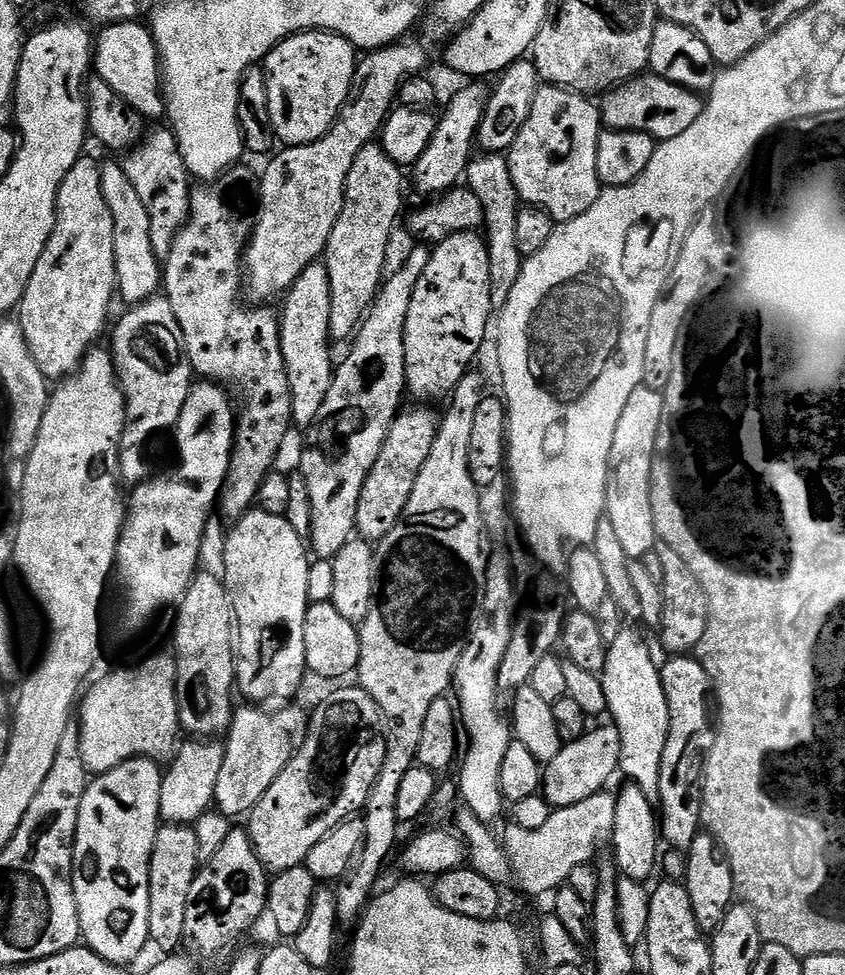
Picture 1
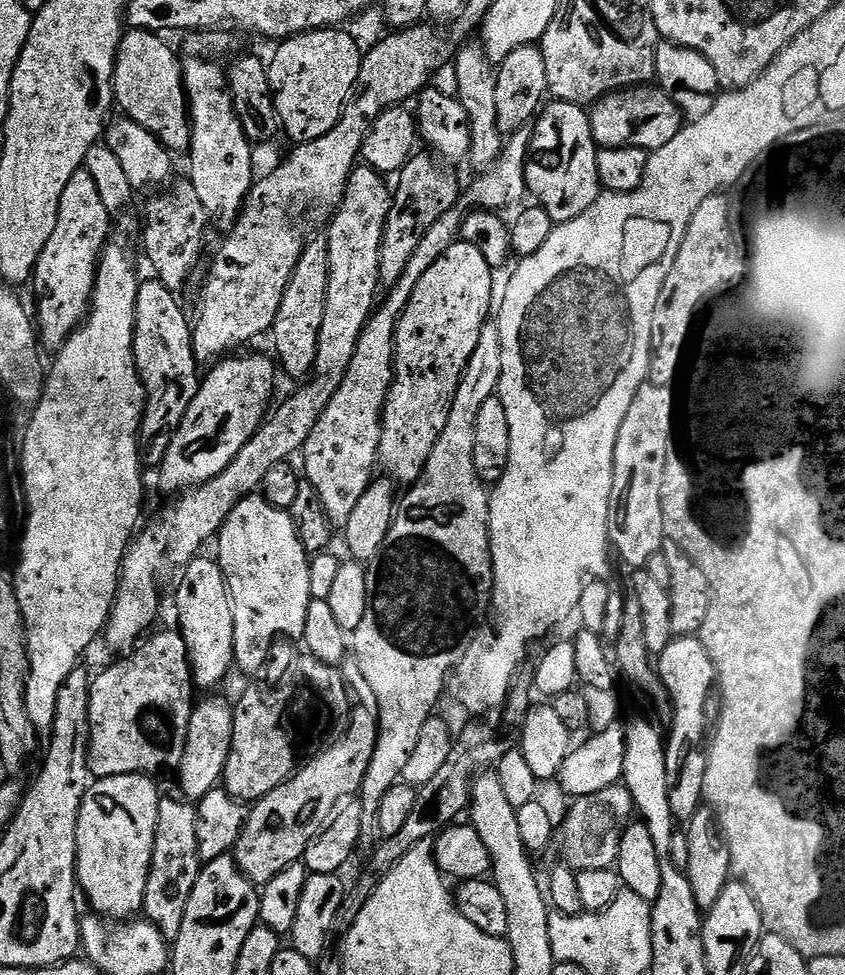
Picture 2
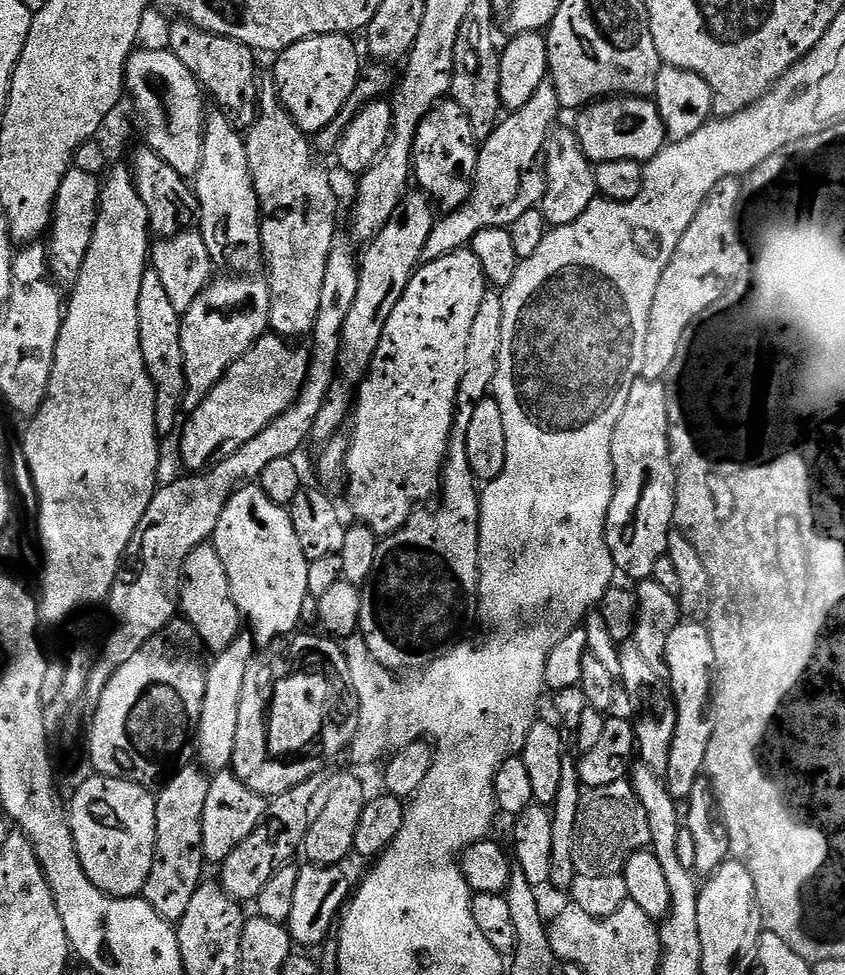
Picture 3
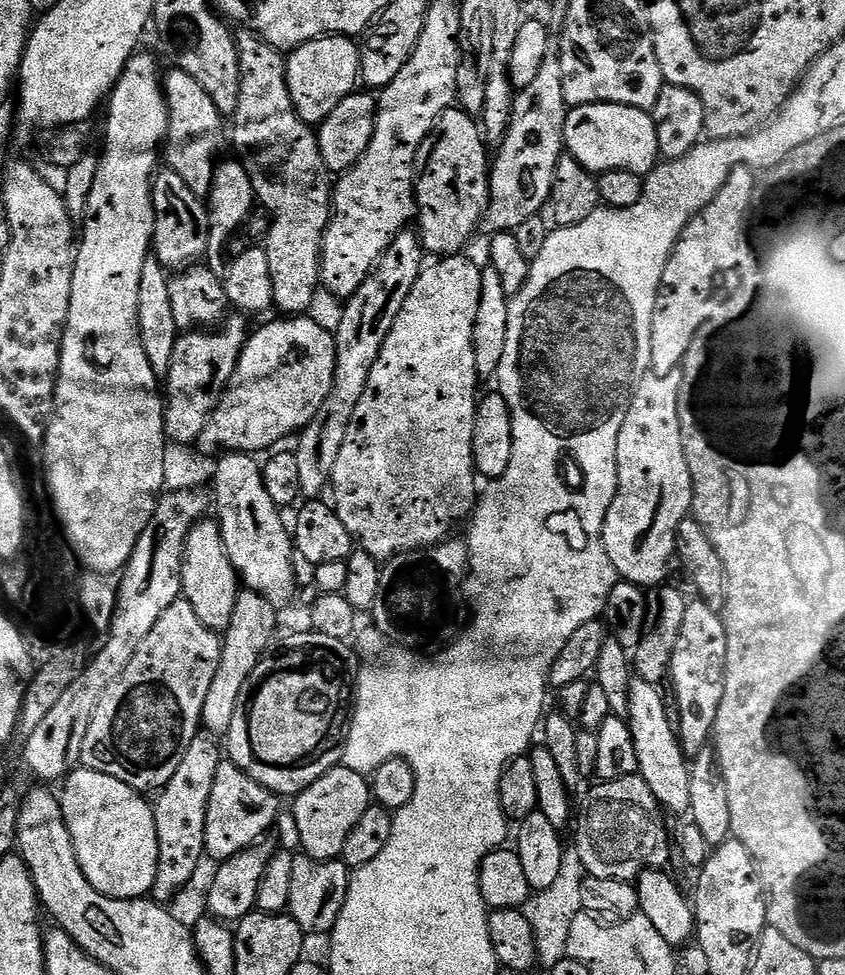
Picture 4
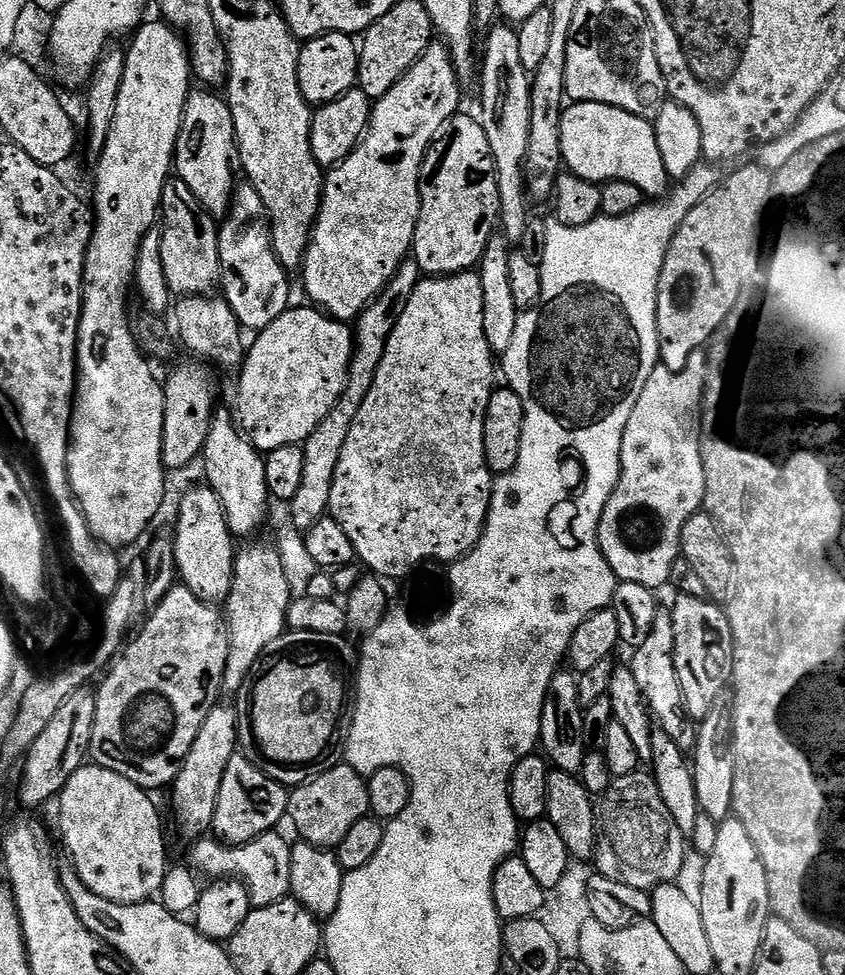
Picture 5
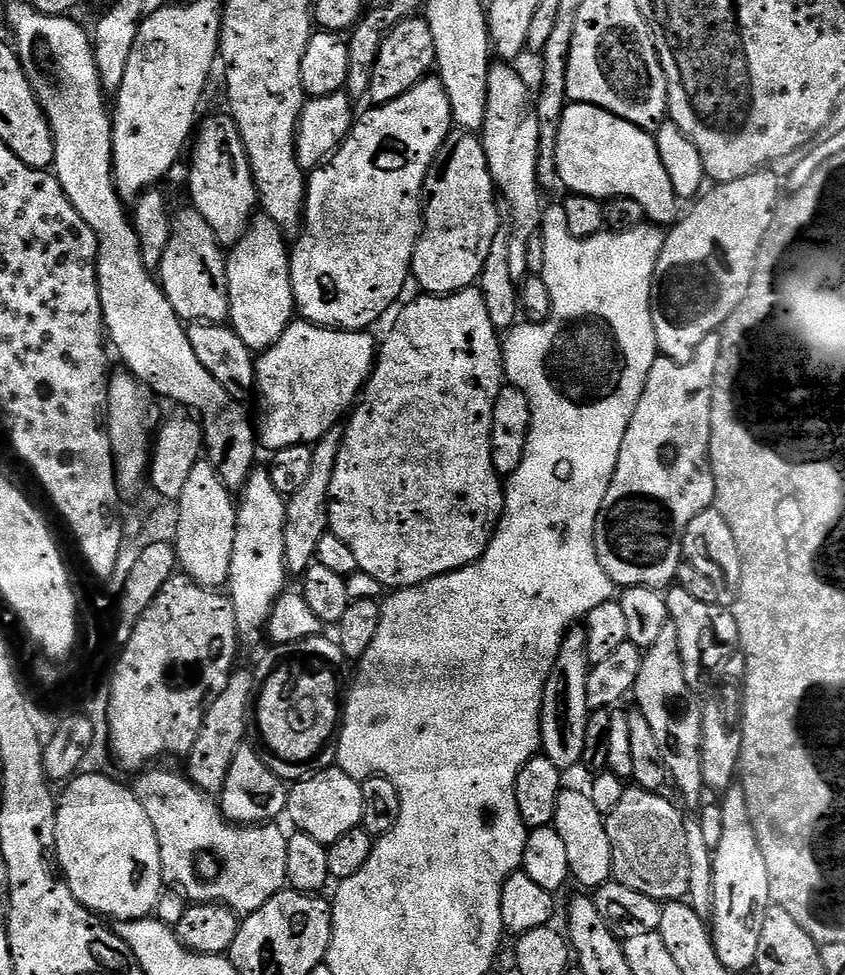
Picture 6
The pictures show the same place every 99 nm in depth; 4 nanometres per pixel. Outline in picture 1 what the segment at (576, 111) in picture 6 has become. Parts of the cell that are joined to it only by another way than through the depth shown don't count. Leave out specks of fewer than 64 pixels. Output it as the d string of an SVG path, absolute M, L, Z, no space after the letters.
M655 74L635 76L620 87L603 93L601 100L604 101L599 101L598 107L605 129L613 132L647 132L657 142L678 138L678 134L682 134L682 130L687 130L690 126L694 126L694 122L698 122L698 114L702 114L702 110L706 107L705 101L691 88L683 88Z

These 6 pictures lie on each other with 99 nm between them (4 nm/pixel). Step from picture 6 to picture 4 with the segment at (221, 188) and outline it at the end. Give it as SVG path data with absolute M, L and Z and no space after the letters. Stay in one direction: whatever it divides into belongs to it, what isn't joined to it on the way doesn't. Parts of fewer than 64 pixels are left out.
M172 70L172 73L163 77L164 97L168 100L168 135L162 152L168 156L167 167L194 194L201 198L208 198L212 195L212 183L214 174L218 167L216 155L220 152L224 140L226 144L226 120L221 116L218 106L210 102L210 94L190 78L190 74L179 70Z

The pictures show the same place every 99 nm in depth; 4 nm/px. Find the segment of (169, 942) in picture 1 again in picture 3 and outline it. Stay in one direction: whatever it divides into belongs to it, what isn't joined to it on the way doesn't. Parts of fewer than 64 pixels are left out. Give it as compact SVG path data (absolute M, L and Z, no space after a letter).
M181 767L155 793L156 845L150 874L144 883L142 896L143 899L150 902L150 906L154 906L154 910L158 910L158 914L163 920L173 922L178 922L182 918L182 914L186 914L190 902L194 899L194 894L200 889L201 883L205 879L206 861L202 846L202 810L206 806L206 794L210 794L210 776L203 767L195 767L184 769Z

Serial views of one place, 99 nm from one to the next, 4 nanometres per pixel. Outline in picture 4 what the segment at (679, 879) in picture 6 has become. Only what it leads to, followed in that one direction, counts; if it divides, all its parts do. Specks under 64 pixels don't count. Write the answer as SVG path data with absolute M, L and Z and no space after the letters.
M640 775L627 776L626 778L618 778L617 780L605 780L603 782L596 782L596 785L589 790L584 796L584 801L579 801L578 815L574 820L574 829L576 828L576 840L574 840L574 846L578 850L580 858L582 858L582 864L585 867L587 875L594 878L614 878L615 880L627 880L629 882L636 881L637 878L644 872L649 870L664 870L669 866L668 859L671 858L672 852L674 856L674 840L668 837L668 824L664 821L666 817L665 809L661 808L660 804L654 798L654 794L650 790L650 786L646 786L646 782L640 777Z

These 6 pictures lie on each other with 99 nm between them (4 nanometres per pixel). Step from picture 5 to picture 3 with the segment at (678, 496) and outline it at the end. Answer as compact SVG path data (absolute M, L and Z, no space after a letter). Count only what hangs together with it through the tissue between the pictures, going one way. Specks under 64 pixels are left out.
M641 378L634 382L634 386L630 386L630 398L626 398L626 406L622 410L622 418L618 418L618 426L614 426L614 442L610 446L612 465L616 475L616 493L612 495L612 501L610 502L610 510L608 511L606 526L604 527L604 539L608 542L608 549L617 569L623 575L625 572L632 579L632 582L639 582L651 577L654 570L654 562L658 562L658 558L662 558L668 551L668 535L674 530L674 521L676 519L676 471L672 465L672 442L670 439L670 427L668 428L668 388L666 385L667 383L659 380Z

